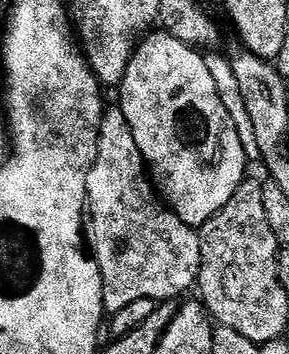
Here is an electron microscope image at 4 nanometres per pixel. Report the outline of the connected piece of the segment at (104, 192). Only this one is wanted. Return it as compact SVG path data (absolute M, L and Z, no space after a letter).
M108 107L101 118L101 130L99 131L99 145L97 146L97 162L93 162L93 170L89 170L89 182L87 183L87 206L86 211L89 213L89 219L85 224L85 236L89 241L90 251L95 257L101 270L103 279L103 310L104 313L114 314L117 310L129 306L129 302L137 302L137 298L149 298L156 302L165 300L175 300L186 290L187 287L194 285L199 278L199 267L201 266L201 242L196 229L189 227L177 214L167 207L161 199L158 191L153 187L153 181L149 175L149 169L143 163L141 150L137 150L137 142L133 138L133 130L129 130L129 118L125 118L122 107Z

